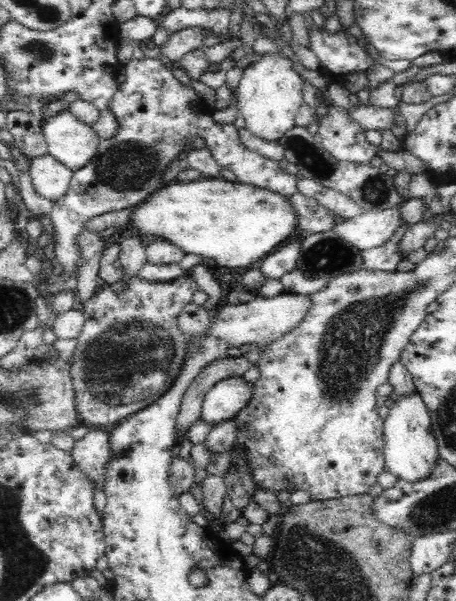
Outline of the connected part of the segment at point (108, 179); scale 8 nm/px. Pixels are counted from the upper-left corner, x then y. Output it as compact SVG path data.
M132 59L126 63L126 79L124 83L118 84L114 95L110 100L109 110L112 111L118 122L118 131L107 140L100 140L96 155L90 159L82 169L73 172L67 192L54 202L51 210L50 221L53 229L53 246L56 255L54 265L57 272L52 277L47 277L41 287L42 296L46 303L48 297L54 293L64 291L64 283L75 275L78 264L81 261L81 249L78 244L78 237L85 230L84 225L96 216L108 212L120 211L125 208L134 207L146 199L153 191L162 186L161 177L168 166L176 159L186 154L190 145L197 138L201 137L206 143L206 148L214 156L214 159L222 168L233 171L238 181L249 183L258 188L268 189L285 196L294 195L297 192L296 175L286 172L278 164L278 161L268 159L256 151L249 150L242 144L238 128L234 124L220 125L211 116L212 108L205 104L190 86L180 83L170 69L164 66L159 59Z

